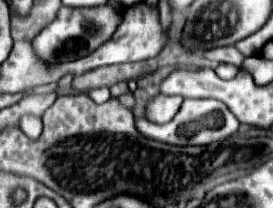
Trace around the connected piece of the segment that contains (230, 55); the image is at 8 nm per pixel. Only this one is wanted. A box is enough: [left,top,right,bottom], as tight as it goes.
[202,46,244,66]

